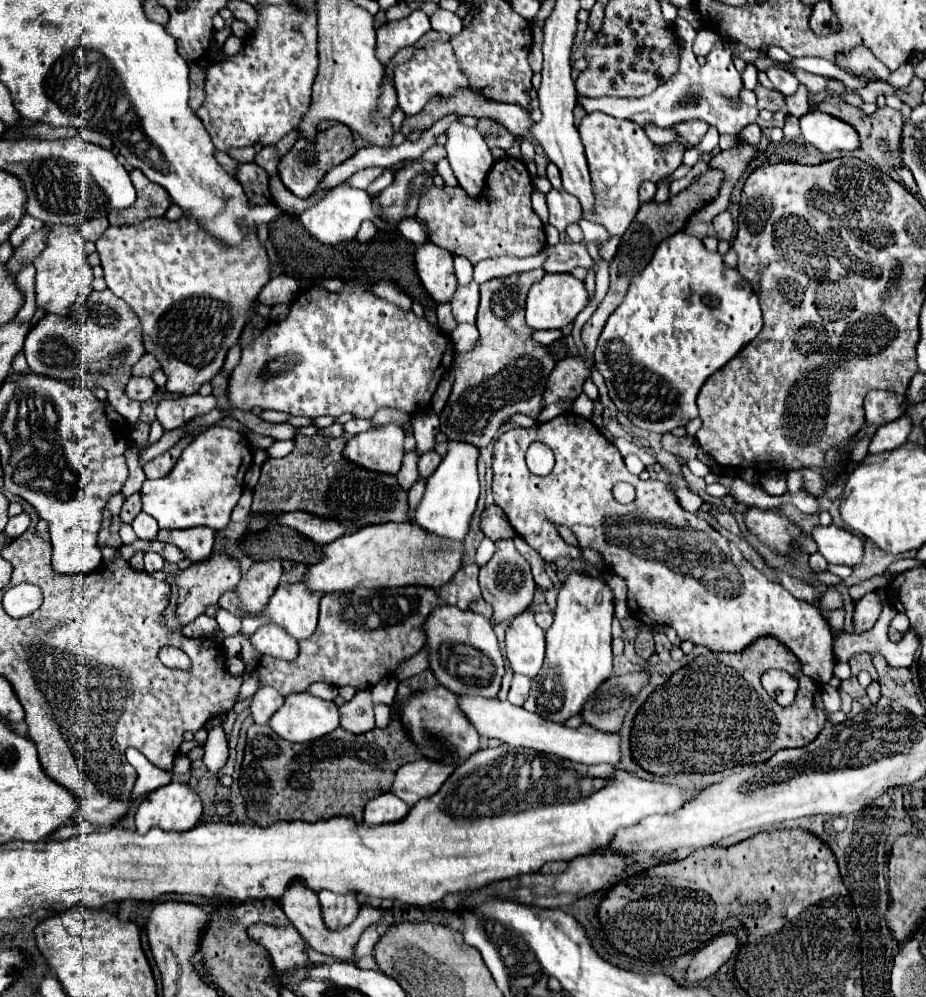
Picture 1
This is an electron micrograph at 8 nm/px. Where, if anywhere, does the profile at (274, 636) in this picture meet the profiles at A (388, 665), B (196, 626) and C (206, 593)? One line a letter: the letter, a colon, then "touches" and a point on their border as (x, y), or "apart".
A: touches (294, 658)
B: apart
C: apart

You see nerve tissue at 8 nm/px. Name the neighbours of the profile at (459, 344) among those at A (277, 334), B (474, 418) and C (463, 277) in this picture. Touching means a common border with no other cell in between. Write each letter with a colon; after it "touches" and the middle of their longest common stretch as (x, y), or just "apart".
A: touches (451, 343)
B: touches (475, 345)
C: apart

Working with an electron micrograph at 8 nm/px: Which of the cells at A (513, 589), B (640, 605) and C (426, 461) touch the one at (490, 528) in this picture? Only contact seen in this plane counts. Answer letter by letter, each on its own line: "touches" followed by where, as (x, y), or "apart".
A: touches (503, 539)
B: touches (506, 517)
C: apart

